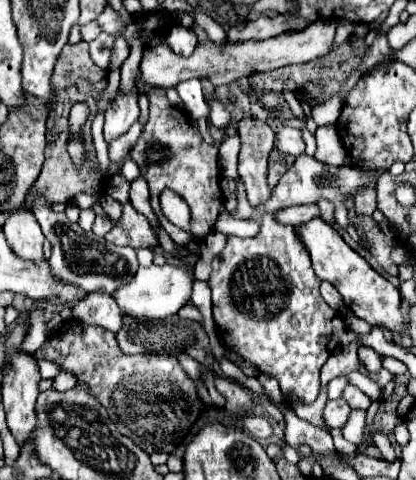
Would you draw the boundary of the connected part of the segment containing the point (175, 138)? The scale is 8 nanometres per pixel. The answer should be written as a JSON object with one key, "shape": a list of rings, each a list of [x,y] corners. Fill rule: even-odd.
{"shape":[[[151,89],[147,93],[149,97],[149,121],[139,137],[139,141],[131,149],[131,157],[137,161],[141,175],[149,183],[151,193],[151,207],[155,215],[159,217],[161,227],[167,231],[167,235],[181,247],[195,235],[197,239],[203,239],[207,233],[211,233],[215,219],[223,211],[223,193],[219,191],[219,161],[217,161],[217,149],[213,145],[207,145],[201,135],[193,133],[189,125],[189,115],[181,109],[175,109],[169,105],[165,97],[165,89]],[[163,189],[171,189],[179,193],[189,209],[191,209],[191,231],[183,231],[177,225],[173,225],[169,219],[165,219],[159,195]]]}

